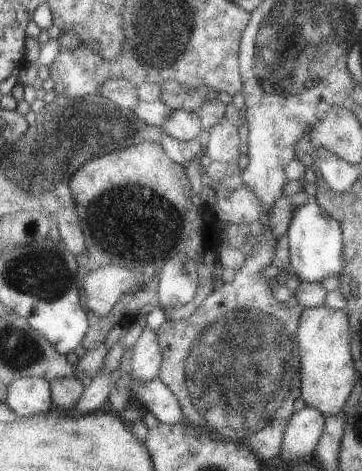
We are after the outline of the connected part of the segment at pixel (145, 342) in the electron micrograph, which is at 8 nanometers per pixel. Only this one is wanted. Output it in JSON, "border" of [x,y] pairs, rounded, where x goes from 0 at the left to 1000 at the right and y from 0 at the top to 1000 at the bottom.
{"border":[[[406,692],[395,701],[362,756],[362,800],[395,813],[412,813],[445,800],[450,771],[448,741],[431,709]]]}

